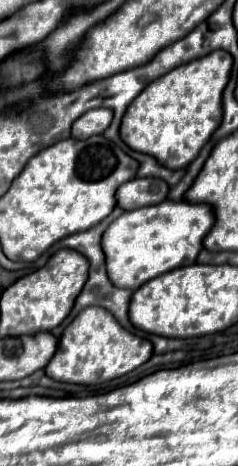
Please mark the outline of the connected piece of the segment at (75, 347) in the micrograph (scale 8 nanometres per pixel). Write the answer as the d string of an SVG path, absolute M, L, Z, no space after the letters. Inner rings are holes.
M91 306L83 310L65 328L63 336L59 338L59 350L47 364L45 372L49 378L59 382L103 384L135 370L137 366L145 364L151 356L153 344L147 338L135 336L129 330L125 330L109 310L101 306Z

